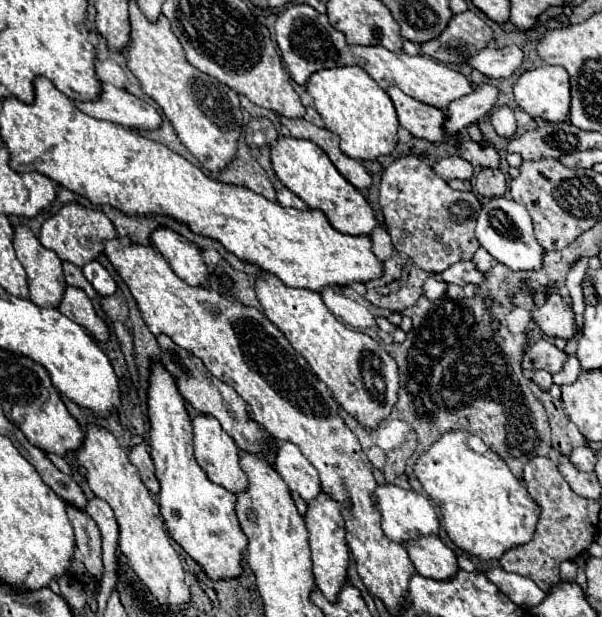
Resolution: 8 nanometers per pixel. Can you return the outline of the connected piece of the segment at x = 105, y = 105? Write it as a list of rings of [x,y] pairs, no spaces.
[[[102,83],[102,93],[96,99],[74,101],[74,105],[90,117],[132,129],[156,129],[162,121],[152,105],[110,83]]]

